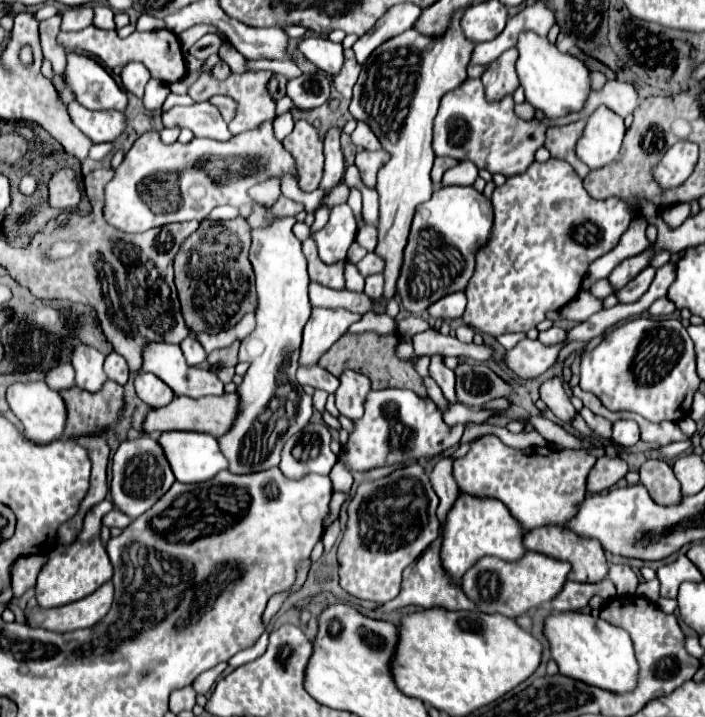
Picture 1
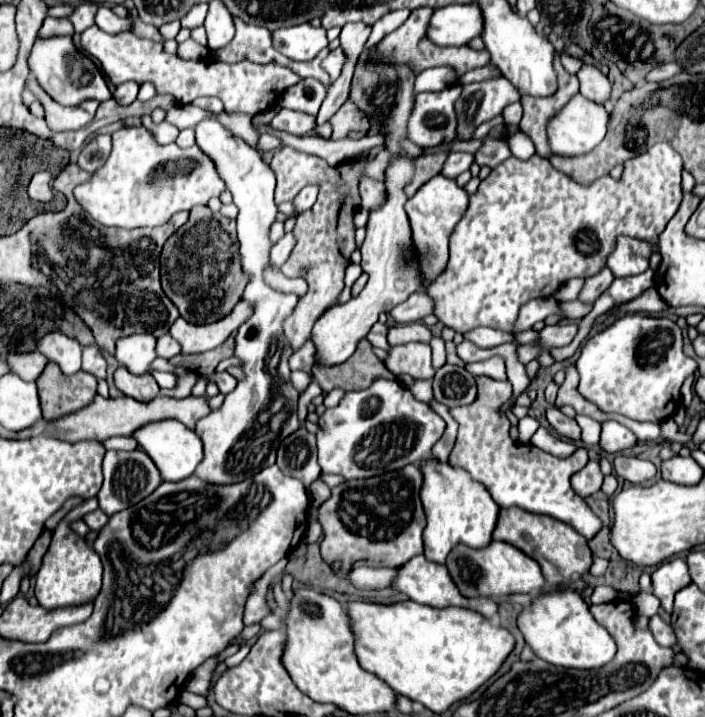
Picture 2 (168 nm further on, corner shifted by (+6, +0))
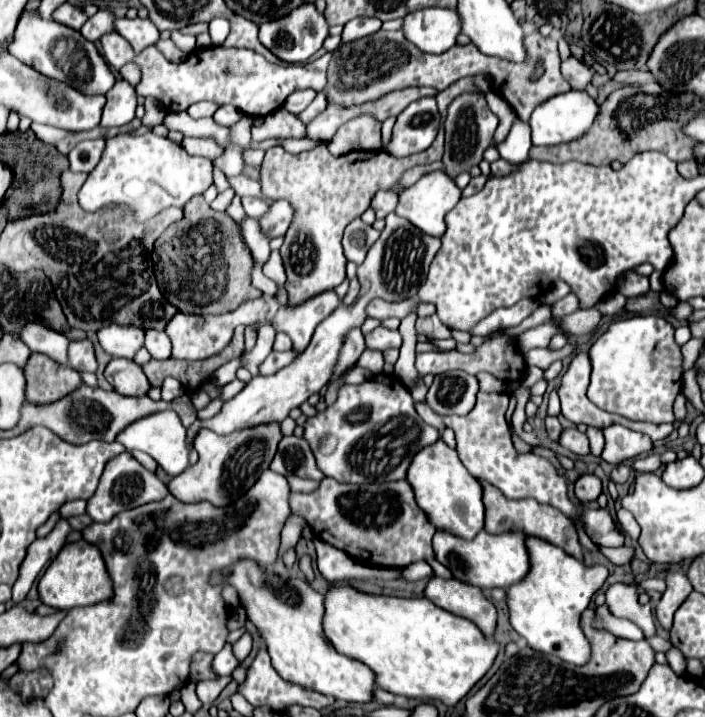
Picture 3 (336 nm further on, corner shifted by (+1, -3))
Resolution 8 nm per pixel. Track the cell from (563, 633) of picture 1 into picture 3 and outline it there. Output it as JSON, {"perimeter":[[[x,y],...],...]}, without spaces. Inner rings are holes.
{"perimeter":[[[525,538],[529,552],[529,572],[521,582],[507,588],[507,606],[511,626],[527,640],[533,650],[553,654],[569,664],[585,664],[589,660],[589,640],[581,634],[579,616],[589,606],[591,596],[607,578],[605,566],[585,566],[577,558],[557,550],[557,546],[541,538]]]}

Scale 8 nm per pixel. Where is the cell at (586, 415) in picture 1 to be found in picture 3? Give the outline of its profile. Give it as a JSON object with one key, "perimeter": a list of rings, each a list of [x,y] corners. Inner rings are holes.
{"perimeter":[[[587,428],[587,438],[589,438],[589,442],[591,442],[591,454],[593,454],[593,456],[601,456],[603,444],[605,444],[605,440],[603,440],[603,430],[599,430],[599,428]]]}

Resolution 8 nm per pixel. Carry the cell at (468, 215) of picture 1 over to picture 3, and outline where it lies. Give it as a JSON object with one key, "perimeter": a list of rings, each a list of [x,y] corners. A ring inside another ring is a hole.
{"perimeter":[[[435,170],[425,174],[417,184],[399,194],[399,204],[395,212],[399,212],[401,218],[407,218],[413,226],[417,226],[425,234],[439,236],[441,232],[445,232],[445,214],[459,202],[459,198],[461,190],[457,188],[457,184],[443,170]]]}

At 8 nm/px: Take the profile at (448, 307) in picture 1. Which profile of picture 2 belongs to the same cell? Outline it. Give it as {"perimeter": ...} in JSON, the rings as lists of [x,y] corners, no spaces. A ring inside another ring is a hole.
{"perimeter":[[[416,291],[410,295],[410,299],[400,303],[398,307],[394,307],[390,313],[398,323],[422,321],[426,315],[434,313],[434,299],[422,291]]]}

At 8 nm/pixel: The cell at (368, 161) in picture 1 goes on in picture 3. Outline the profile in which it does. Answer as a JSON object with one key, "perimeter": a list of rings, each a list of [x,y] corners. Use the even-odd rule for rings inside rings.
{"perimeter":[[[381,190],[381,192],[375,194],[371,206],[375,208],[377,218],[385,218],[389,212],[395,210],[395,206],[397,206],[397,194],[393,194],[393,192],[383,192],[383,190]]]}

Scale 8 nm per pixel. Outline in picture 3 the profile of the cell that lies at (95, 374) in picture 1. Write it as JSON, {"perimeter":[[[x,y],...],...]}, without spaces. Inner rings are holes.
{"perimeter":[[[25,322],[21,326],[21,340],[29,346],[31,352],[41,352],[53,358],[59,364],[67,364],[67,344],[69,340],[41,322]]]}

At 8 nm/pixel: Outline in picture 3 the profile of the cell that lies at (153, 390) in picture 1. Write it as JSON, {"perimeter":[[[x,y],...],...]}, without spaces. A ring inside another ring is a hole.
{"perimeter":[[[113,358],[105,368],[105,378],[119,394],[125,396],[145,396],[151,388],[141,366],[125,358]]]}

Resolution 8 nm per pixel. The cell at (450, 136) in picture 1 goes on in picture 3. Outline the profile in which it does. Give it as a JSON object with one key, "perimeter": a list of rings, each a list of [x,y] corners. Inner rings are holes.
{"perimeter":[[[419,98],[397,116],[385,152],[391,156],[409,156],[427,150],[437,136],[437,128],[439,114],[435,98]]]}

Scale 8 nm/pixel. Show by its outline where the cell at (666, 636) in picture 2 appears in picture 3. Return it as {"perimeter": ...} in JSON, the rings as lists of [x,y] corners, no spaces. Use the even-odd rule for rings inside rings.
{"perimeter":[[[611,584],[605,590],[605,604],[609,612],[617,618],[627,618],[635,622],[643,634],[649,638],[655,634],[655,618],[651,612],[651,604],[639,604],[637,590],[629,584]]]}

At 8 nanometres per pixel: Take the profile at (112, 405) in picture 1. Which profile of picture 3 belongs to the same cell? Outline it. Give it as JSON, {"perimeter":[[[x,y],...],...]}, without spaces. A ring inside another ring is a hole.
{"perimeter":[[[33,352],[23,368],[25,374],[25,398],[33,404],[49,404],[65,394],[73,392],[79,384],[79,372],[71,366],[53,362],[45,354]]]}

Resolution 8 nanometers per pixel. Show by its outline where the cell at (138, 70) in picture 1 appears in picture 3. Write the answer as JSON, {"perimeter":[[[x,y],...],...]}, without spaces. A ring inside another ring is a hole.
{"perimeter":[[[117,80],[113,84],[113,90],[109,90],[109,94],[105,96],[107,104],[103,108],[103,118],[101,118],[103,128],[115,128],[115,126],[119,128],[135,118],[137,94],[129,82]]]}

